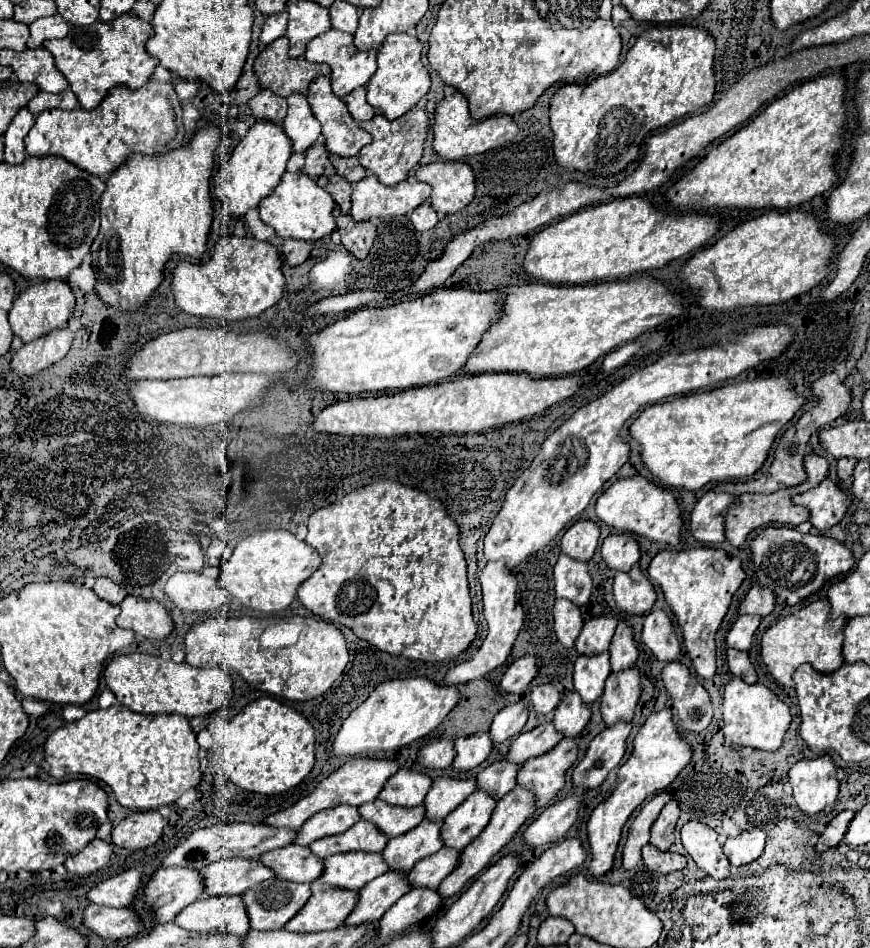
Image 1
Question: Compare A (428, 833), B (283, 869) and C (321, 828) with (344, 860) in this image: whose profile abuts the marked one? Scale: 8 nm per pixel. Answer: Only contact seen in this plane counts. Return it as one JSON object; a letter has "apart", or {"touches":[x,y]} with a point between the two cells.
{"A":{"touches":[384,861]},"B":{"touches":[322,870]},"C":"apart"}

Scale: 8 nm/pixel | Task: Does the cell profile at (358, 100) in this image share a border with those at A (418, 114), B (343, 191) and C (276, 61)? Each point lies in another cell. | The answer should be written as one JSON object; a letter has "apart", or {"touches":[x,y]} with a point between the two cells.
{"A":{"touches":[368,119]},"B":"apart","C":"apart"}

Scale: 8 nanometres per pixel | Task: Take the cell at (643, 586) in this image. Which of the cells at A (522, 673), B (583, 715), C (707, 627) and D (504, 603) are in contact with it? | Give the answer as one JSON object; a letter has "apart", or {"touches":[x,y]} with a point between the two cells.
{"A":"apart","B":"apart","C":{"touches":[651,580]},"D":"apart"}

